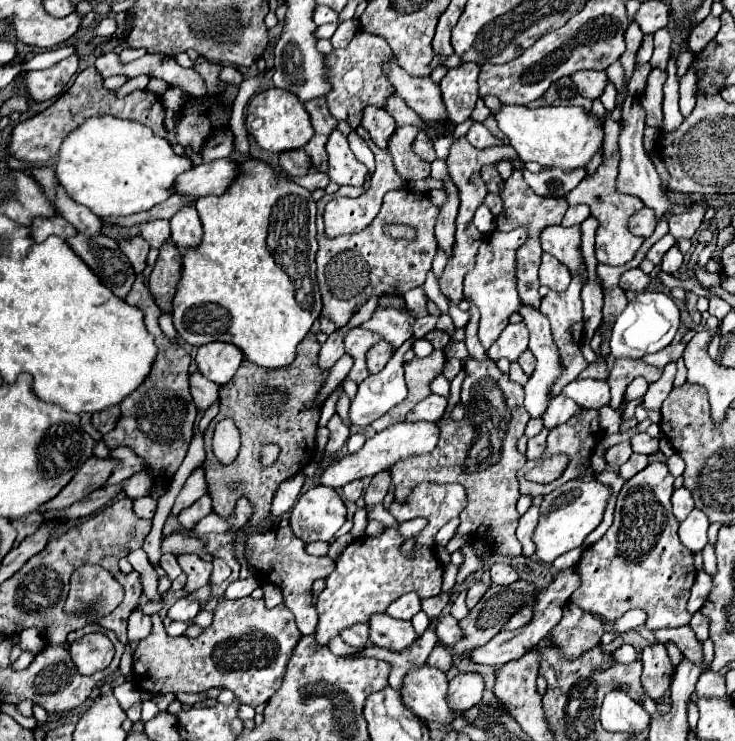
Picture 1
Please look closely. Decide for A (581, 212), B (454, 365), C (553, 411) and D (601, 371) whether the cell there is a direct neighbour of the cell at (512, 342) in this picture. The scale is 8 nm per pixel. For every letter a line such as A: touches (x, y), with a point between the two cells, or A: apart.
A: apart
B: apart
C: apart
D: apart

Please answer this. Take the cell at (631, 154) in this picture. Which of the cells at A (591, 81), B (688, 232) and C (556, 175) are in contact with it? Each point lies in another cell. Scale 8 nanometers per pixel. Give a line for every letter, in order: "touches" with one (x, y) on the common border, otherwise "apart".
A: apart
B: touches (684, 212)
C: apart

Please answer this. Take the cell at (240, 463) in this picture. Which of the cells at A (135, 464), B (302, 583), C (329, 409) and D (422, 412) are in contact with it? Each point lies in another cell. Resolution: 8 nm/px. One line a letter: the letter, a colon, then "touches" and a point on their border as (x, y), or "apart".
A: apart
B: touches (254, 529)
C: touches (320, 414)
D: apart

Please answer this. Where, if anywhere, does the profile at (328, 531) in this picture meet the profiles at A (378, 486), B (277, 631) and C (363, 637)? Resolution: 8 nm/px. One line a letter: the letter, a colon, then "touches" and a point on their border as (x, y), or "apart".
A: apart
B: apart
C: apart

